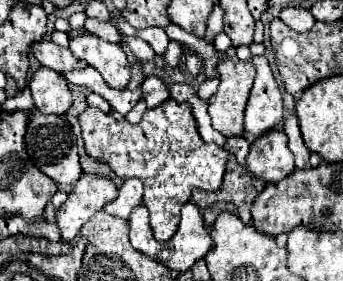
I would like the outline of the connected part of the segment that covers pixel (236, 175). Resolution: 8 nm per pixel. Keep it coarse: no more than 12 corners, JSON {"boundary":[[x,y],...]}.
{"boundary":[[228,158],[218,192],[194,190],[192,202],[206,210],[214,202],[230,202],[244,224],[256,198],[254,176]]}

